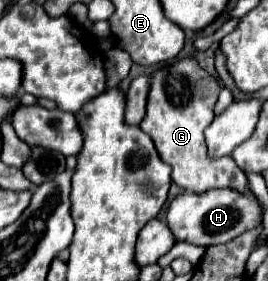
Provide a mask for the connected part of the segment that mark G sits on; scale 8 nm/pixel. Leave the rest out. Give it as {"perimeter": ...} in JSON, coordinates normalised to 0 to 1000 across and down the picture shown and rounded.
{"perimeter":[[[694,203],[582,246],[560,267],[560,288],[545,416],[530,423],[522,459],[567,488],[597,566],[642,594],[642,644],[716,687],[761,687],[806,665],[925,687],[925,637],[862,555],[799,569],[769,552],[761,459],[799,423],[799,374],[821,331],[813,281],[769,260],[724,203]]]}

